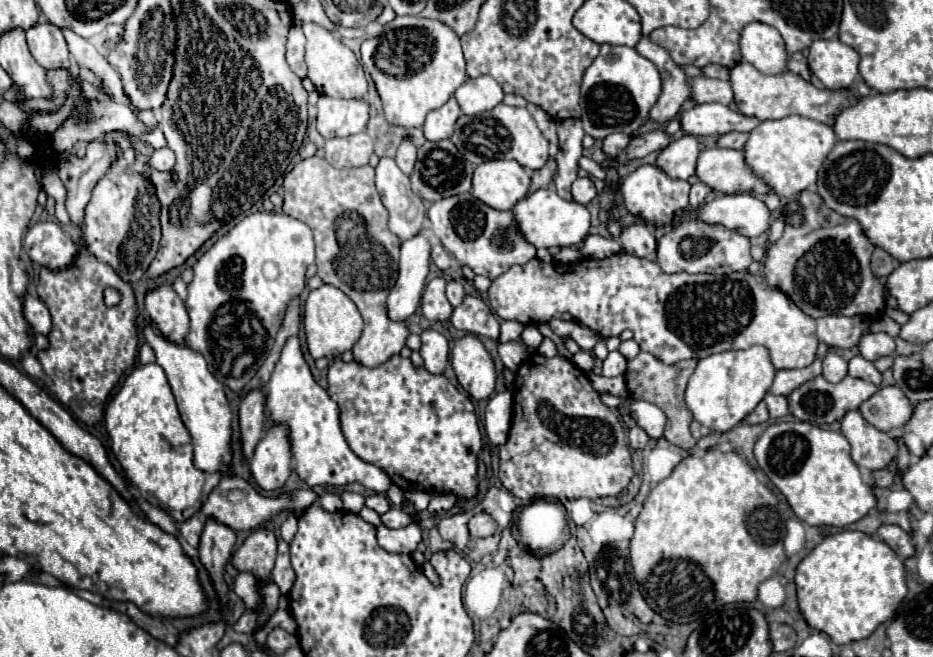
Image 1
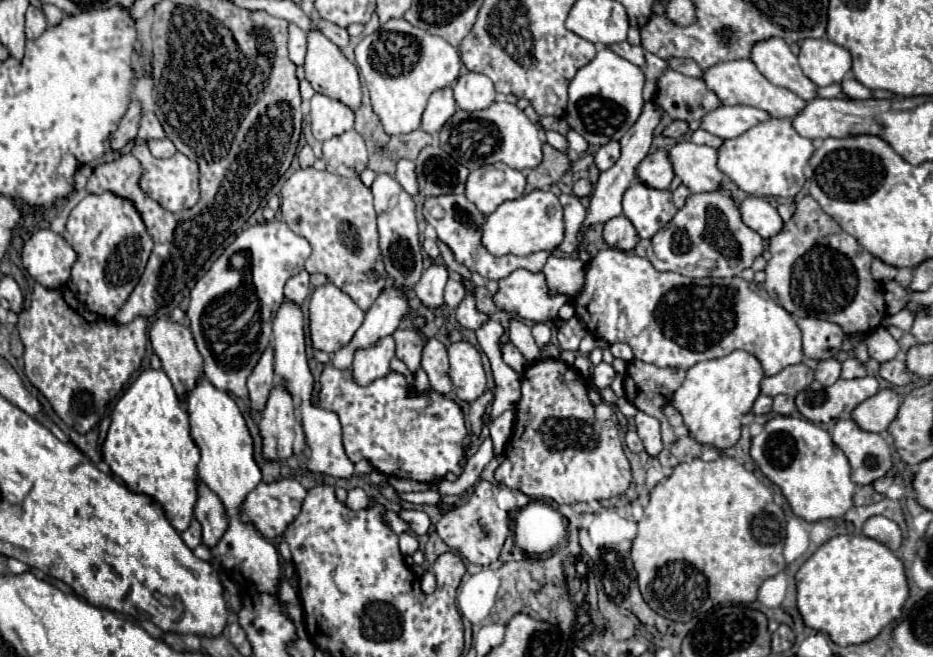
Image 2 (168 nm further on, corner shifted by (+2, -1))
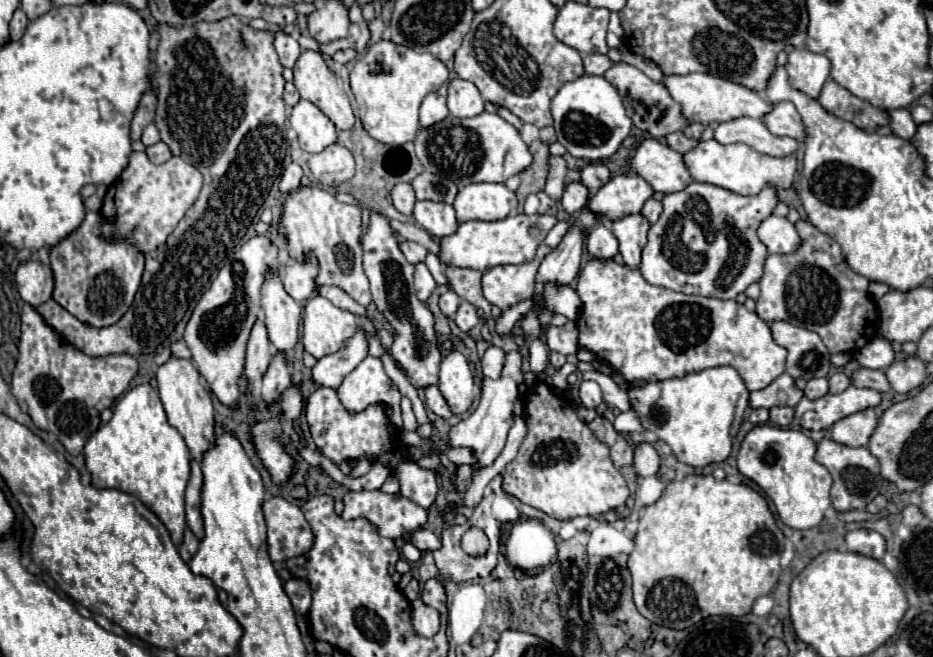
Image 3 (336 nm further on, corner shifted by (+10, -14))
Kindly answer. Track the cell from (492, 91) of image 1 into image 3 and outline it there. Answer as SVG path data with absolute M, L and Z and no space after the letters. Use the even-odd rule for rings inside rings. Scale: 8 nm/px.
M455 78L449 82L447 108L455 118L471 118L485 110L485 102L473 82Z

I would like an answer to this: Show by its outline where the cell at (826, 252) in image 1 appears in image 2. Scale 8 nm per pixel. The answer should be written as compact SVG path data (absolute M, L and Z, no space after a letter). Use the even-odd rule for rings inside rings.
M805 195L797 203L795 215L787 221L785 231L769 239L771 259L765 269L765 289L777 305L783 305L795 319L817 317L837 323L845 335L867 335L877 329L885 317L885 301L881 285L871 277L873 255L863 249L855 237L845 233L811 197Z

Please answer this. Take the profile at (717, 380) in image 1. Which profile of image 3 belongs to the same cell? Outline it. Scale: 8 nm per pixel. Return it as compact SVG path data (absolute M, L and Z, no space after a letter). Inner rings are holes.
M733 366L707 368L667 382L649 382L643 390L627 390L627 394L643 428L659 434L659 440L671 446L679 462L695 468L723 462L729 456L731 440L749 406L749 390Z

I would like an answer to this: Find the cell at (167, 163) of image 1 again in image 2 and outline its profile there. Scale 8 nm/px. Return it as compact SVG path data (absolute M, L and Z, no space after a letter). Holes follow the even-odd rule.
M167 137L165 139L151 139L151 141L147 141L147 145L155 157L171 157L177 151L175 145L171 143L171 139L167 139Z

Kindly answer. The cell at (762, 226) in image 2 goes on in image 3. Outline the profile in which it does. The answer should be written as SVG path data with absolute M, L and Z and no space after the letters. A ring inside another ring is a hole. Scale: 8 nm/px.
M769 216L757 228L757 238L773 254L791 254L799 246L799 234L787 218Z

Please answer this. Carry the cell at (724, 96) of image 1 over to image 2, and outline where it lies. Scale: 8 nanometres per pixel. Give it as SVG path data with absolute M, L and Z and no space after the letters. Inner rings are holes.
M673 69L663 71L657 77L657 89L653 93L655 105L661 105L665 115L673 121L699 121L703 113L717 109L721 103L701 79L685 77Z

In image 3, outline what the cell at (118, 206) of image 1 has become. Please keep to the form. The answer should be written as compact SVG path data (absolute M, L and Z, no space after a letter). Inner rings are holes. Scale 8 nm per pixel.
M87 212L79 228L51 248L51 268L55 274L53 300L71 312L83 324L105 328L115 324L131 306L141 284L143 254L123 238L105 238L101 232L105 218L99 212Z

